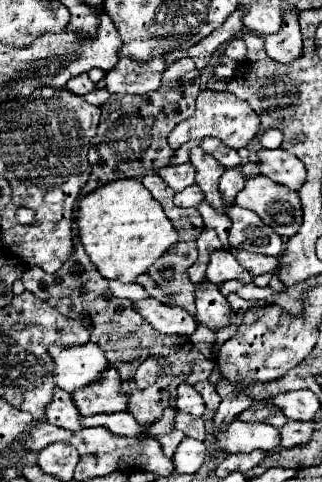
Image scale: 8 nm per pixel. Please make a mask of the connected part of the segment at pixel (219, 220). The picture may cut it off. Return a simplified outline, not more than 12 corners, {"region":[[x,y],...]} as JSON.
{"region":[[203,202],[197,210],[205,228],[215,228],[227,246],[227,228],[231,220],[221,210]]}

